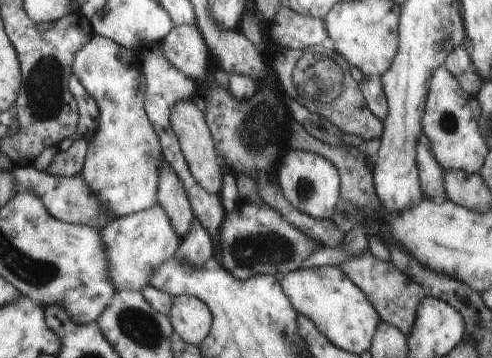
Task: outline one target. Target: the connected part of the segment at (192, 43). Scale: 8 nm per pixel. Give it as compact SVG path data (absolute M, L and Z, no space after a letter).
M197 25L173 27L167 37L163 37L163 53L177 69L195 81L205 79L205 55L209 53L209 45Z

